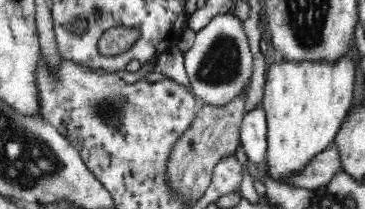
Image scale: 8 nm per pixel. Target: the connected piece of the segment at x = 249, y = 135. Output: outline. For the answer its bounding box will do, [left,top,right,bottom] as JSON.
[239,107,268,164]

